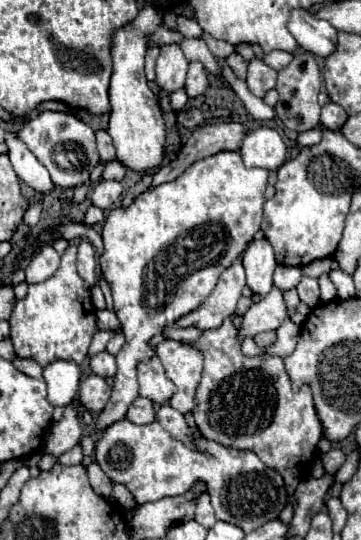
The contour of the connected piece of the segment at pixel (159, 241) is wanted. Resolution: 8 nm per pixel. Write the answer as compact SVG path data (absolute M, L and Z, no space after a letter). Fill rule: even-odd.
M222 151L196 161L172 183L162 183L156 189L146 189L128 209L116 207L110 211L102 231L104 255L98 261L112 289L114 311L122 323L126 345L116 355L118 373L114 377L110 401L96 419L96 431L104 431L112 423L122 421L126 417L128 405L138 397L136 365L140 361L148 361L154 355L154 349L148 345L150 337L158 335L166 325L174 325L182 315L196 309L212 293L220 273L230 267L232 261L236 261L254 239L262 221L266 181L266 169L248 169L242 163L238 151Z

